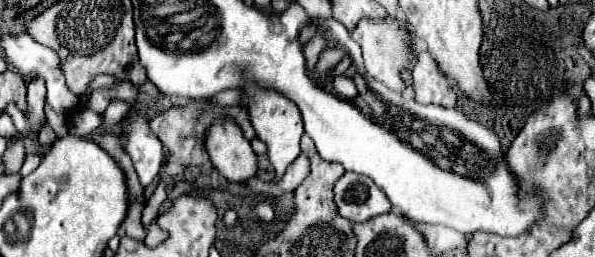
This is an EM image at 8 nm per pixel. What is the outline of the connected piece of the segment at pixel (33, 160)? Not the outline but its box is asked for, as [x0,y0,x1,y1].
[19,153,41,177]

